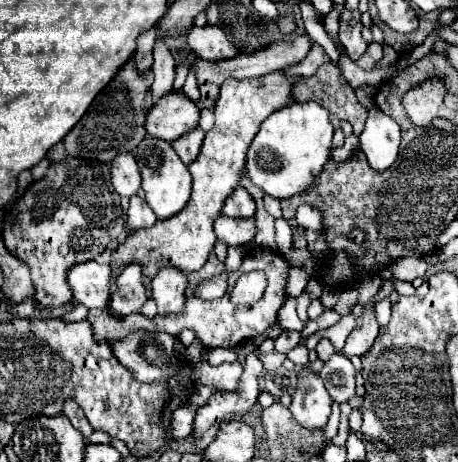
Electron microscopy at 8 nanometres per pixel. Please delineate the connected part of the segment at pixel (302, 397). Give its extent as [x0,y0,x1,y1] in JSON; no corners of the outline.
[291,363,331,429]

